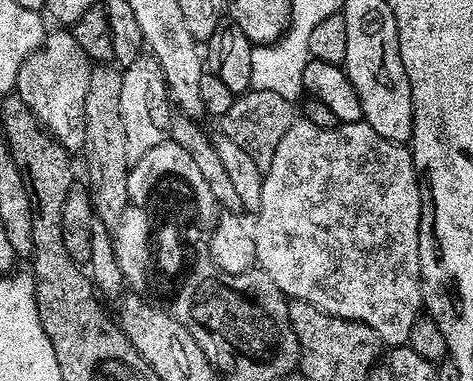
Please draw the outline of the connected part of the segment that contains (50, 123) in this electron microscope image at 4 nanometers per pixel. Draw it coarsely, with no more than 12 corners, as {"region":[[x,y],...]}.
{"region":[[50,32],[16,96],[63,148],[85,144],[89,56]]}

